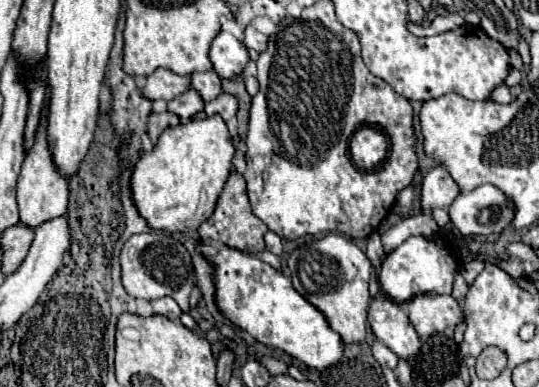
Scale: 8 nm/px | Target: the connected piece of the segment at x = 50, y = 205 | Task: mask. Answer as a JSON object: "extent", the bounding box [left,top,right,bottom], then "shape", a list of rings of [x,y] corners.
{"extent":[18,87,68,229],"shape":[[[46,87],[46,99],[44,107],[40,113],[40,123],[34,135],[32,147],[26,151],[26,159],[22,163],[22,173],[18,177],[18,209],[20,209],[20,219],[36,229],[42,221],[48,221],[50,217],[58,217],[66,211],[68,205],[68,179],[58,171],[56,163],[52,161],[50,145],[48,145],[48,107],[50,107],[50,87]]]}

